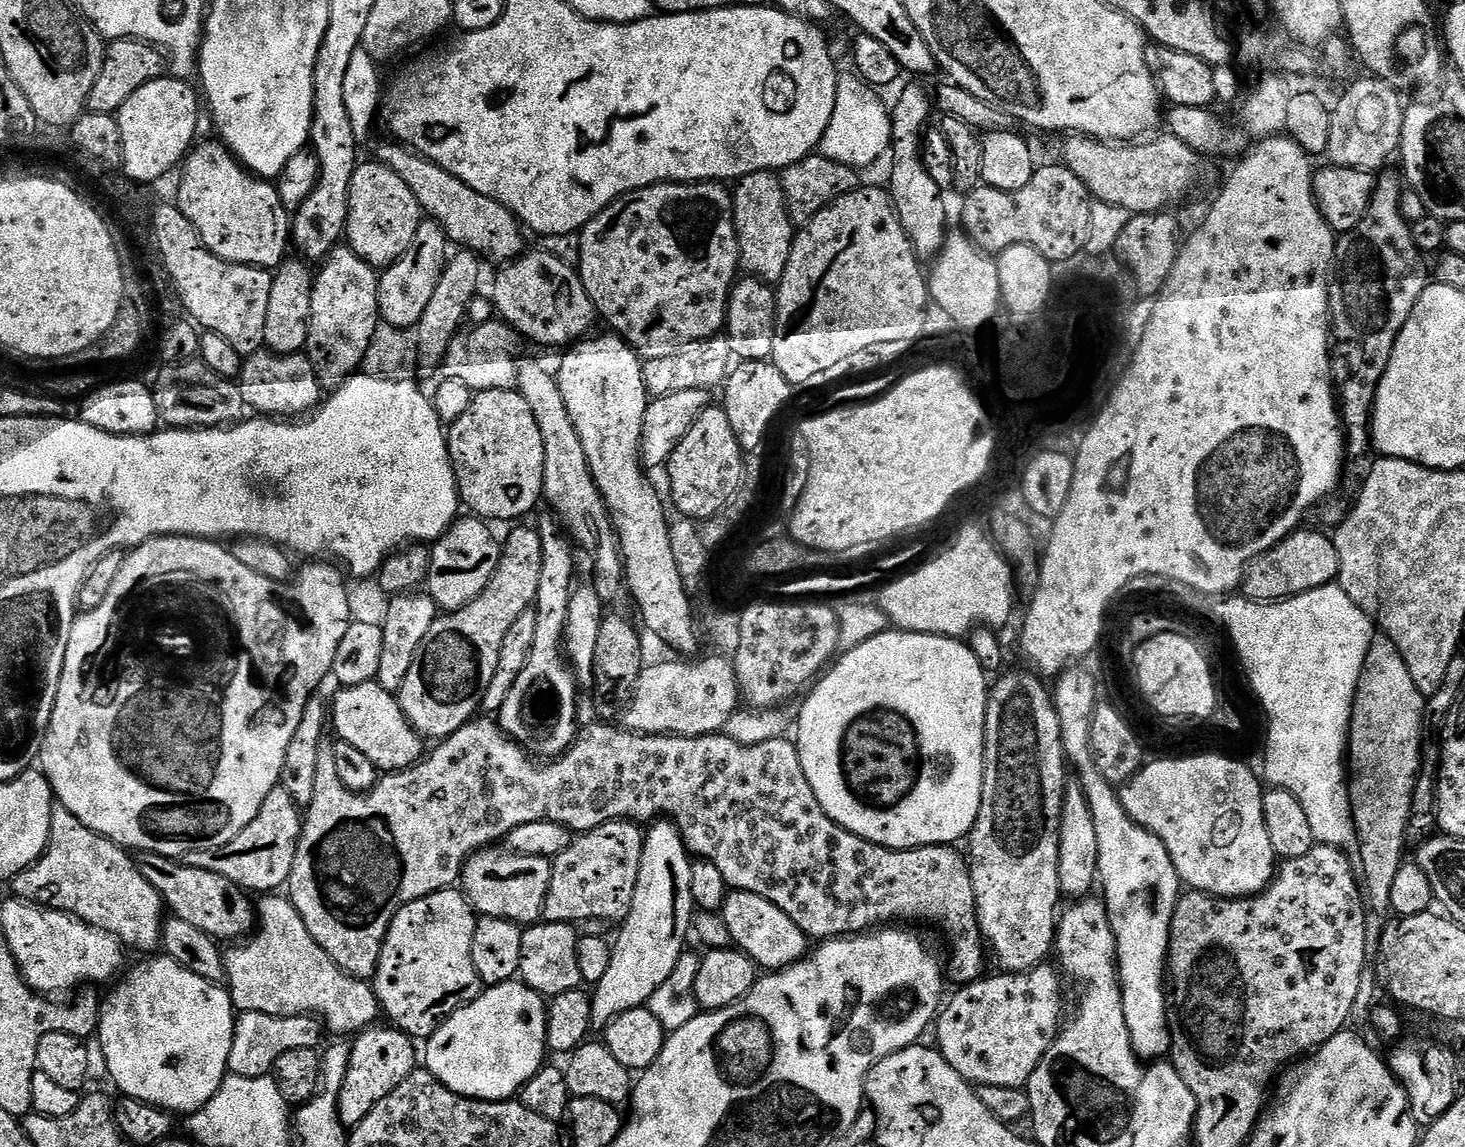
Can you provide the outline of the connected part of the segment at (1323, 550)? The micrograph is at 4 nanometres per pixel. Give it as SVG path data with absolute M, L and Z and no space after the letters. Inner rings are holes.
M1297 530L1290 533L1278 546L1262 554L1244 571L1242 581L1243 595L1249 600L1271 602L1286 600L1310 590L1333 583L1340 575L1340 559L1335 539L1324 532L1304 532Z

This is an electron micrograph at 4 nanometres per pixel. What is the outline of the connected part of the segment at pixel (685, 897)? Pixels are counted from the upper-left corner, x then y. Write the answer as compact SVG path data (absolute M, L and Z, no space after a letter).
M661 818L651 825L652 829L647 829L644 832L644 849L642 850L642 862L638 870L638 886L634 886L634 902L628 911L628 917L622 921L624 928L620 932L620 937L614 940L612 944L612 957L610 958L610 966L606 969L606 975L603 976L602 982L598 982L594 986L594 991L590 996L590 1024L593 1029L603 1030L607 1028L608 1023L614 1018L618 1018L622 1014L626 1014L635 1008L643 1008L648 1003L648 999L654 994L654 990L658 990L658 986L662 986L662 982L666 982L666 978L670 978L670 974L674 971L674 966L678 966L678 958L683 956L686 951L688 936L690 940L690 933L694 928L694 905L692 902L692 895L690 894L690 874L692 873L692 865L694 863L693 857L690 855L688 847L684 844L682 834L678 830L678 826L673 824L667 818Z

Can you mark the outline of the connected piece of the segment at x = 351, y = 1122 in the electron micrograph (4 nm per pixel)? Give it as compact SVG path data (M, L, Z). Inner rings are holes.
M380 1027L366 1028L351 1041L352 1054L346 1082L342 1082L342 1090L336 1099L340 1120L349 1130L357 1128L362 1118L366 1118L366 1114L370 1114L370 1110L374 1110L374 1106L382 1102L382 1098L402 1086L402 1082L406 1082L406 1078L410 1078L410 1074L418 1068L417 1041L398 1027Z

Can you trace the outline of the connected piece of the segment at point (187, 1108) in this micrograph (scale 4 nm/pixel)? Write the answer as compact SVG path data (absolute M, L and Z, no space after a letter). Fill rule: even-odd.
M156 955L141 959L144 961L106 996L100 1014L98 1041L104 1051L104 1064L127 1099L141 1100L173 1114L191 1114L214 1098L220 1083L229 1075L228 1059L237 1013L227 987L186 970L169 956Z

